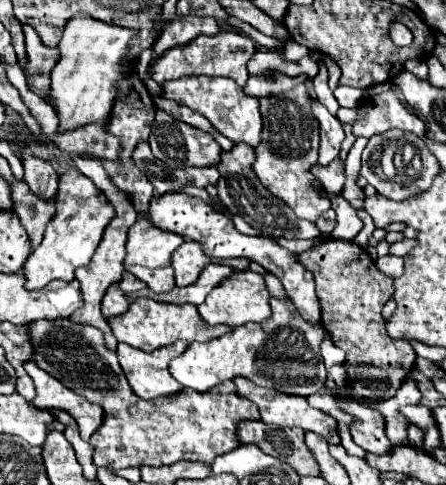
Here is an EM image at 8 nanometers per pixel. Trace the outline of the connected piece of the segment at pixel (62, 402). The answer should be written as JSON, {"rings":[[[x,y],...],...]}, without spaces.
{"rings":[[[27,362],[25,370],[33,378],[35,388],[37,388],[37,396],[35,396],[33,404],[37,408],[45,408],[45,410],[61,408],[61,410],[69,412],[77,420],[83,440],[89,440],[91,434],[103,424],[105,414],[99,404],[91,404],[81,394],[65,388],[65,384],[61,384],[53,376],[49,376],[35,362]]]}

